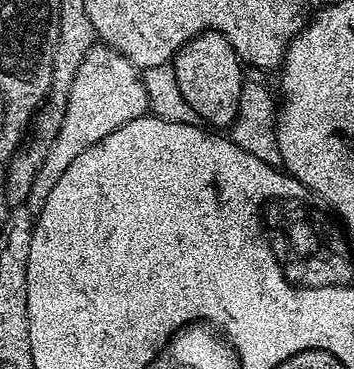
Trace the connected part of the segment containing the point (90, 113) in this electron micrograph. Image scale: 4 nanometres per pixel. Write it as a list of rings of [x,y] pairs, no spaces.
[[[95,44],[90,48],[75,74],[75,80],[69,86],[63,120],[50,139],[51,144],[44,156],[41,156],[35,180],[31,184],[31,192],[24,201],[25,208],[34,216],[41,214],[44,205],[47,204],[47,198],[68,165],[80,153],[103,140],[104,136],[109,136],[116,128],[135,118],[144,117],[148,107],[149,97],[144,77],[137,67],[109,46]]]

